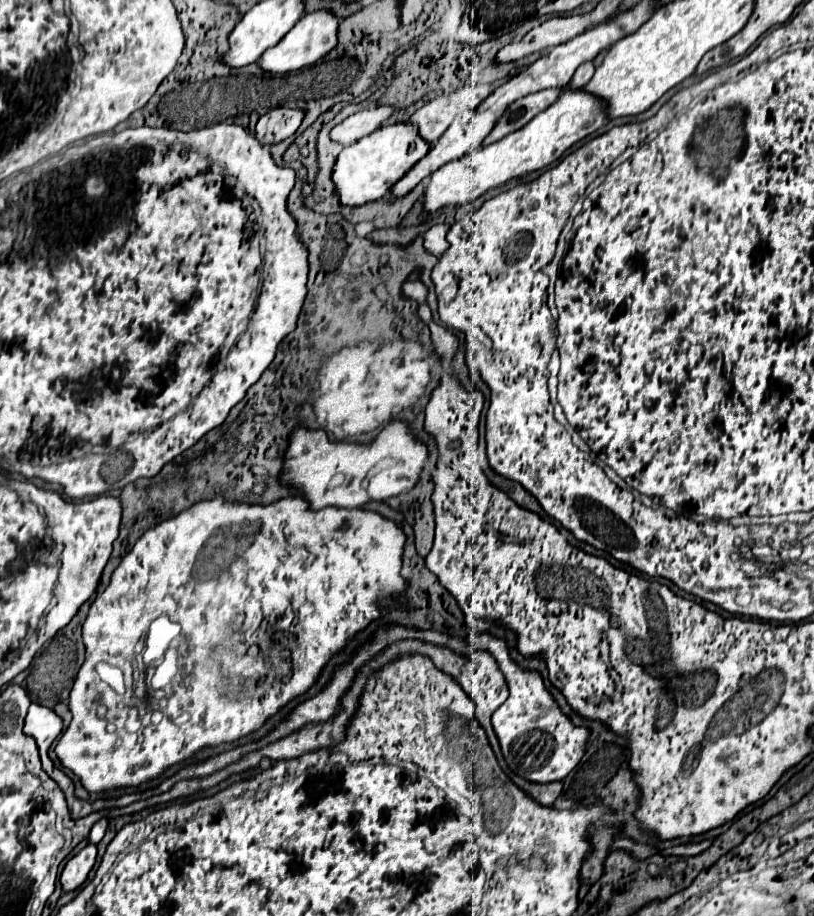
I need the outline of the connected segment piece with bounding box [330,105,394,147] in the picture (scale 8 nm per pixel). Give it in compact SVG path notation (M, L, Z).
M370 105L354 115L350 115L348 119L344 119L340 125L336 125L332 131L330 131L330 139L334 143L340 143L340 145L350 145L366 135L370 135L372 131L376 131L380 127L380 123L384 119L388 119L390 115L394 113L394 109L386 107L386 105Z

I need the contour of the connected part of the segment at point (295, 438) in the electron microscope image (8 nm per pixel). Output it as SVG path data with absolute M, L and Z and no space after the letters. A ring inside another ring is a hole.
M400 421L386 425L376 441L366 447L330 443L322 429L308 431L298 427L294 435L290 435L290 447L284 461L286 473L282 473L284 477L280 481L300 489L312 509L324 509L330 505L338 509L354 509L368 501L384 501L412 489L420 477L426 455L426 445L418 443Z

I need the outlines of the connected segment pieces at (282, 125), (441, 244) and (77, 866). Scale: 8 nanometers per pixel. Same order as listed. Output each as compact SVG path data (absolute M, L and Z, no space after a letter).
M278 107L266 115L262 115L256 123L256 139L262 145L272 145L280 143L282 139L290 137L296 133L304 119L304 113L298 109L288 109L288 107Z
M432 225L426 235L424 235L424 247L428 253L440 257L446 249L448 249L448 241L446 241L446 233L448 233L450 225Z
M88 843L78 855L74 855L74 859L70 859L60 875L60 885L62 885L62 891L74 891L78 889L86 879L88 879L88 873L92 871L96 863L96 845Z

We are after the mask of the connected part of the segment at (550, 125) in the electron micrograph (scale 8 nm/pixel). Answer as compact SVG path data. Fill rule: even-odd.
M568 89L554 105L538 113L524 129L506 135L494 145L476 149L456 161L450 161L448 165L432 173L422 199L424 213L436 213L444 207L458 207L472 203L478 197L482 197L488 189L500 187L514 177L524 177L526 173L540 171L550 163L554 163L556 159L560 159L566 149L570 149L574 143L582 141L596 129L600 129L604 123L606 123L604 103L598 97L584 93L582 89L576 91Z

